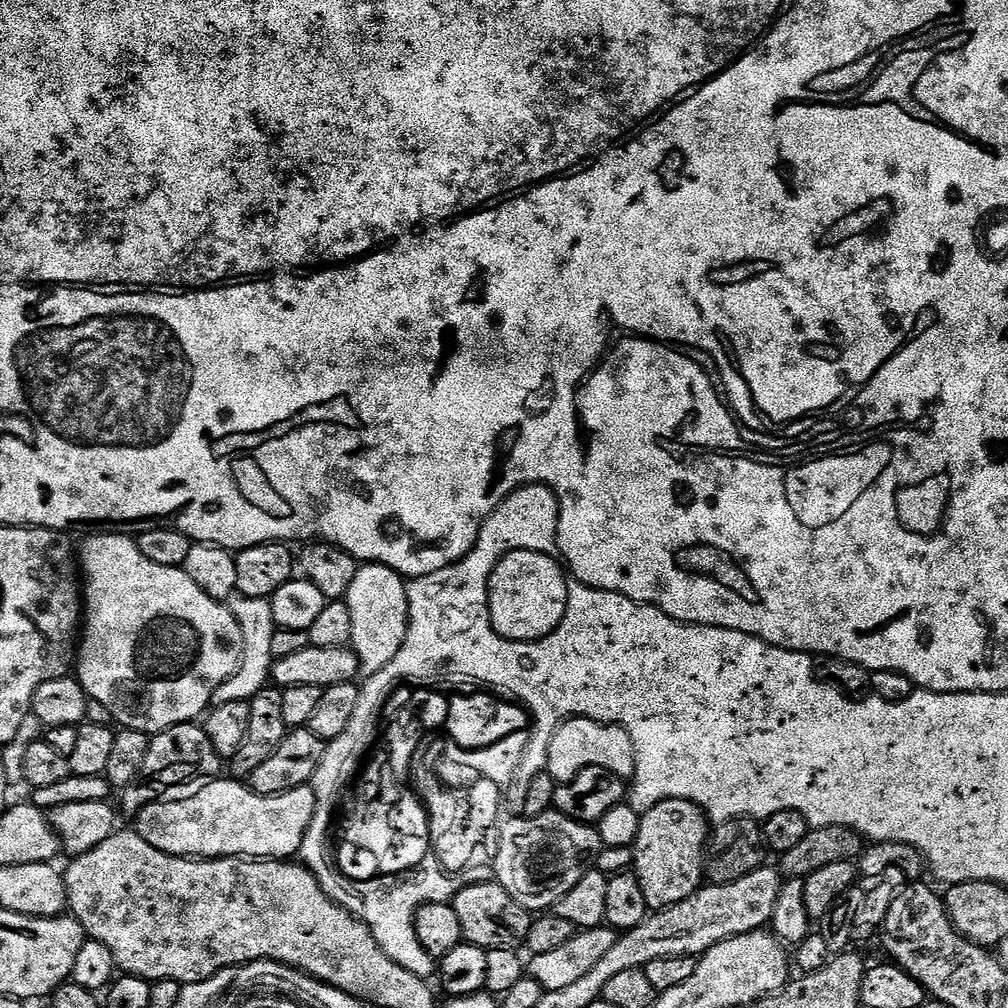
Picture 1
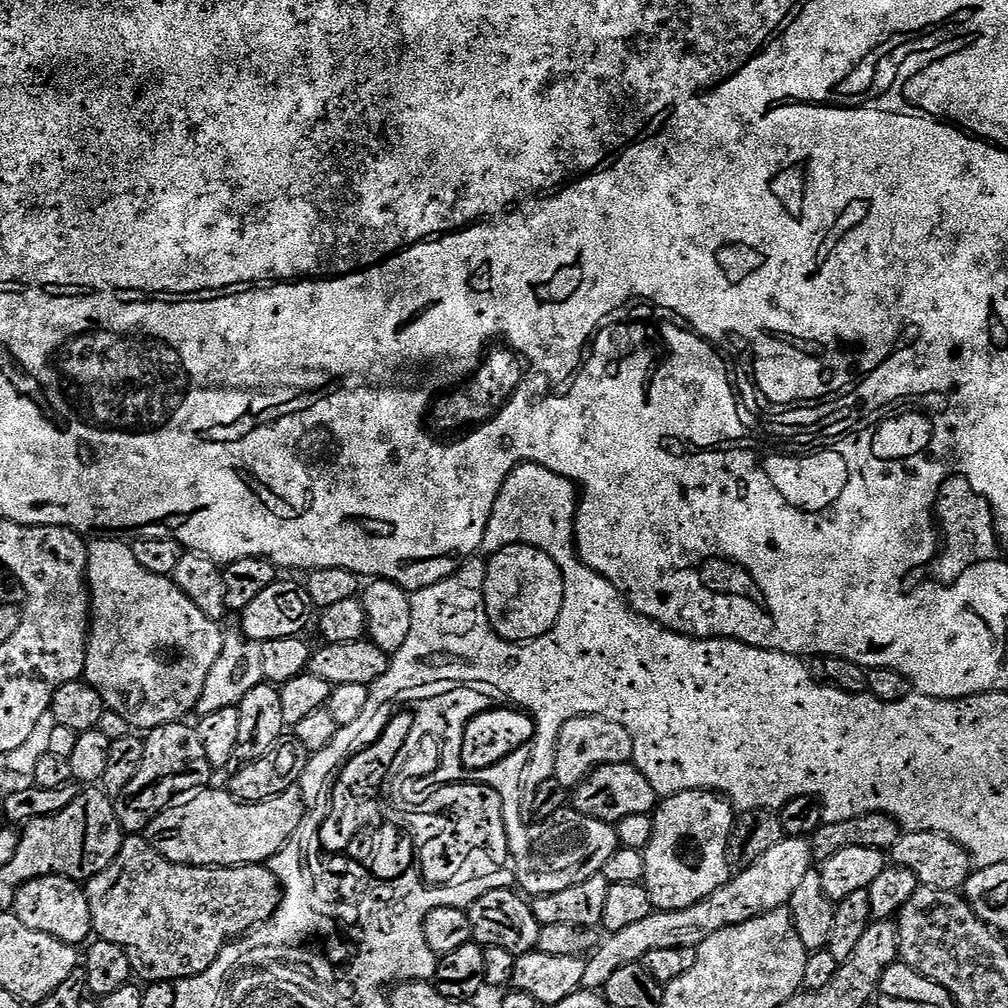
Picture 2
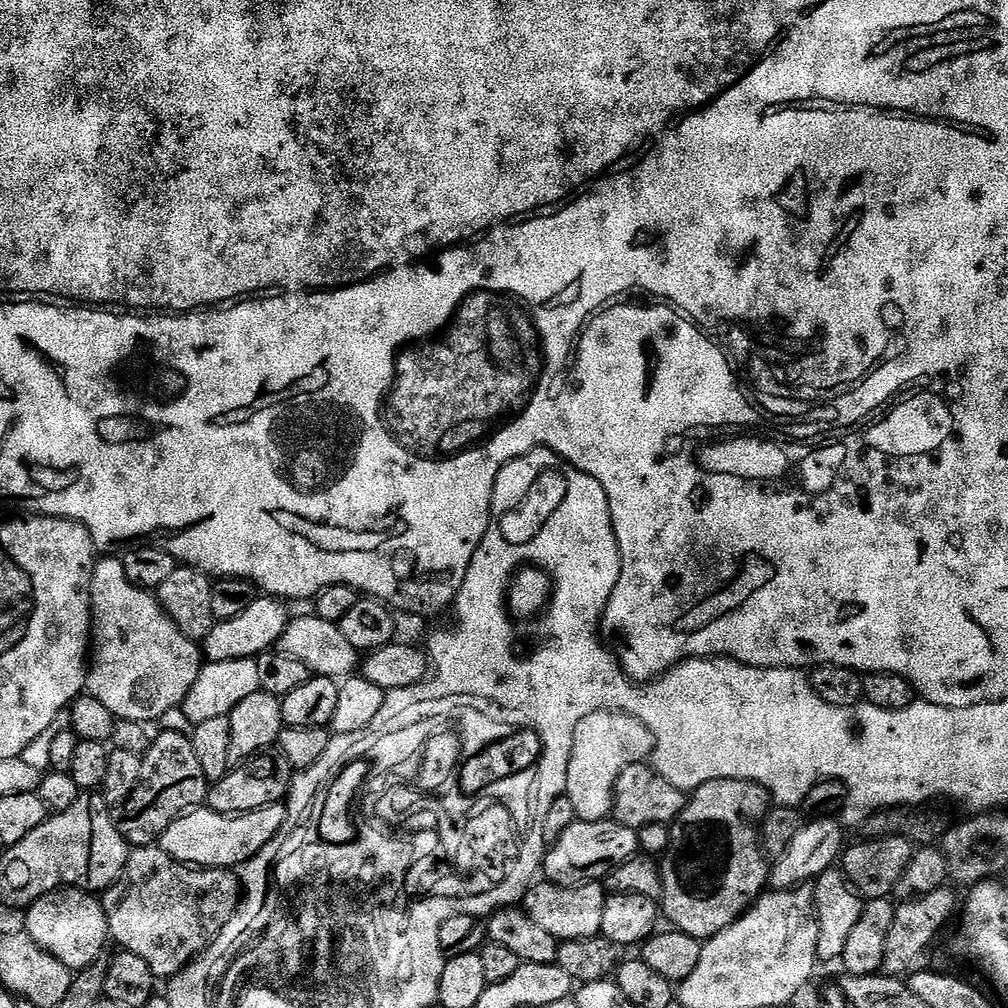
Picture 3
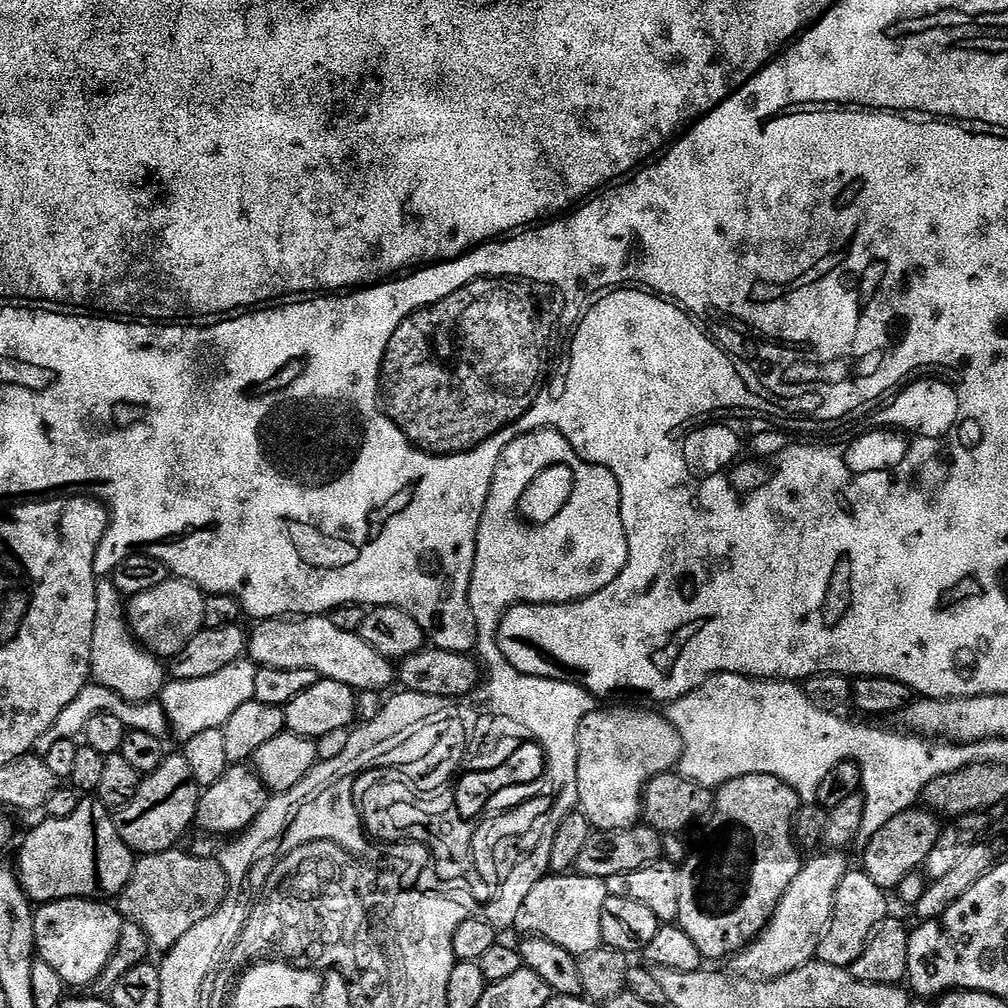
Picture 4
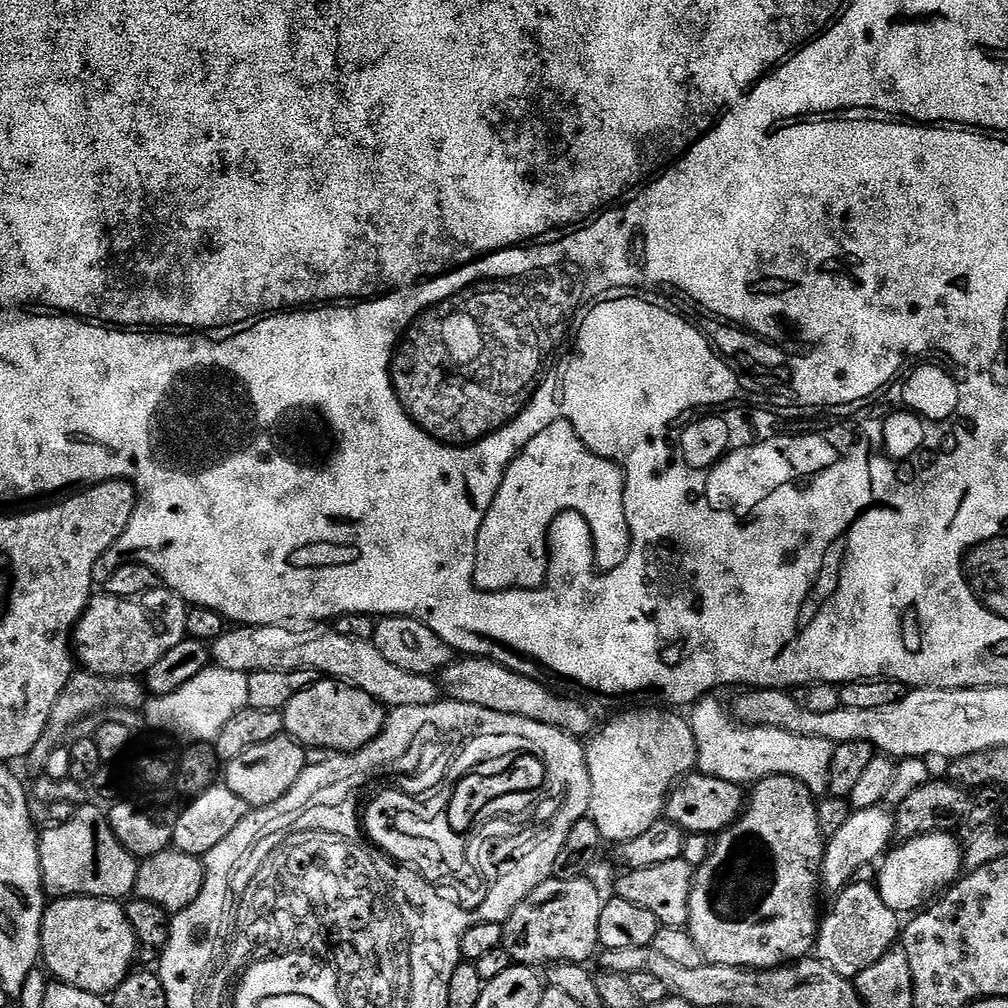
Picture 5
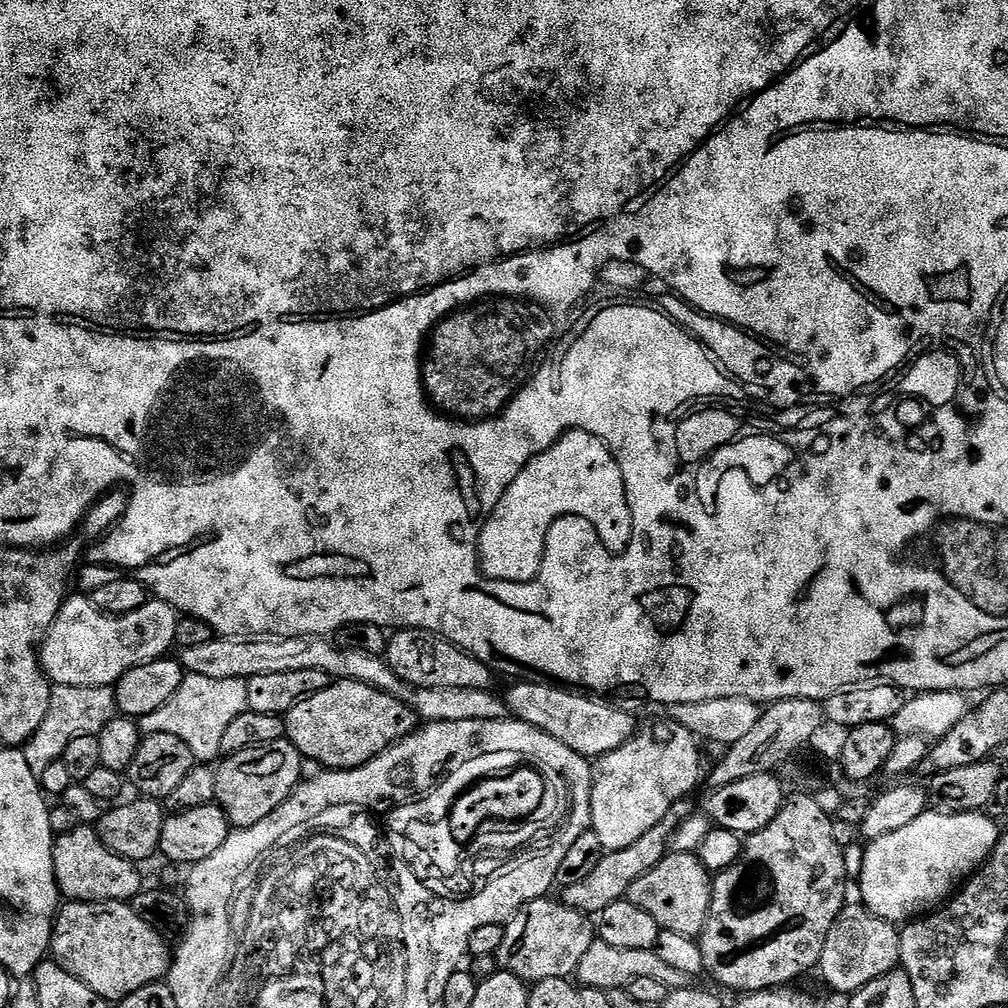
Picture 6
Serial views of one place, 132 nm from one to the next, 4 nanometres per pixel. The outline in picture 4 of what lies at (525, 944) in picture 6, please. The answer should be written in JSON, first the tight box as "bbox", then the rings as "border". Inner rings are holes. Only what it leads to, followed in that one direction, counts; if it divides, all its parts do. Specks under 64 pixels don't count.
{"bbox":[514,874,608,958],"border":[[[545,874],[526,894],[526,902],[518,909],[518,918],[514,925],[515,931],[520,931],[521,937],[537,936],[550,942],[554,946],[562,946],[562,950],[570,950],[570,954],[577,958],[598,950],[603,944],[602,938],[602,905],[608,897],[608,885],[598,878],[577,876],[575,874]]]}

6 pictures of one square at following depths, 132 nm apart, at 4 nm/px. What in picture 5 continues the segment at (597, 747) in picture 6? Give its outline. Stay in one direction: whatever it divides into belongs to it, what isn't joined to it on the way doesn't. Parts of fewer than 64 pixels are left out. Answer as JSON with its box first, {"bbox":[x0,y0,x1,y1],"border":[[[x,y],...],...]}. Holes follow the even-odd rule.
{"bbox":[438,659,593,738],"border":[[[457,659],[439,673],[438,683],[443,695],[449,701],[469,703],[474,709],[484,707],[486,710],[498,711],[500,714],[514,714],[522,718],[530,718],[534,722],[542,722],[560,728],[563,732],[569,732],[571,736],[577,738],[587,737],[593,731],[592,716],[582,705],[575,704],[572,700],[563,700],[560,697],[563,695],[557,694],[551,687],[541,684],[538,680],[531,680],[528,676],[518,674],[506,666],[496,664],[492,660]]]}

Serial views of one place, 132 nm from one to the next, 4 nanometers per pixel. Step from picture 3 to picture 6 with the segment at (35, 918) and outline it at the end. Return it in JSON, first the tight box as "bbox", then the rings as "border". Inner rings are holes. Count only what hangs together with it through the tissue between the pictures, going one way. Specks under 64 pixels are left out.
{"bbox":[50,900,174,1002],"border":[[[77,900],[65,903],[60,911],[56,913],[56,924],[52,928],[52,947],[50,952],[61,968],[67,968],[70,974],[74,974],[74,978],[86,982],[86,986],[90,986],[90,990],[94,990],[96,996],[101,996],[109,1002],[119,1002],[125,1000],[130,994],[134,994],[134,990],[142,990],[142,986],[147,984],[159,984],[167,977],[168,970],[172,967],[174,959],[170,948],[168,952],[168,944],[169,941],[161,936],[159,932],[156,932],[154,926],[150,926],[150,922],[146,922],[141,916],[134,914],[131,903],[122,900],[107,900],[106,902],[94,902],[91,904],[90,902]]]}

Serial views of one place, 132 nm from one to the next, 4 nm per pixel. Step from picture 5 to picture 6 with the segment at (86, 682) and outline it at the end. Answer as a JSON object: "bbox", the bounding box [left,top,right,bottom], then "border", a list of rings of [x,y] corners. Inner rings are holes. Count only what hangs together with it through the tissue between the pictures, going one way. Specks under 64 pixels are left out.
{"bbox":[23,685,118,775],"border":[[[55,685],[52,689],[50,707],[45,721],[23,747],[24,757],[30,770],[40,775],[51,762],[63,759],[64,752],[73,738],[80,735],[99,735],[118,714],[116,693],[113,687],[78,687]]]}

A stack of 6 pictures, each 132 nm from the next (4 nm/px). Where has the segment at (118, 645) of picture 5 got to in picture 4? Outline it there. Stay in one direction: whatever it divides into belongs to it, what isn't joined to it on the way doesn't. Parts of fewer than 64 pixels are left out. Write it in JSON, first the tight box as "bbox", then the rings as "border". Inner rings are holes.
{"bbox":[126,578,205,658],"border":[[[169,578],[162,586],[131,597],[126,604],[128,630],[143,647],[157,658],[177,656],[204,627],[202,606],[205,593],[191,580]]]}

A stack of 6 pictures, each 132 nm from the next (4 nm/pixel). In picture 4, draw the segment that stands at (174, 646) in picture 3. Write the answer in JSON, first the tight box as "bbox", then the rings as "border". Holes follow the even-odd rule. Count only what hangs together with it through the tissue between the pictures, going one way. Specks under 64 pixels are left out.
{"bbox":[92,578,166,703],"border":[[[104,578],[96,585],[96,617],[94,618],[94,638],[92,639],[92,675],[95,683],[101,684],[106,690],[113,691],[130,703],[146,703],[155,701],[166,683],[166,668],[159,659],[147,648],[141,646],[136,637],[128,630],[126,604],[111,579]]]}

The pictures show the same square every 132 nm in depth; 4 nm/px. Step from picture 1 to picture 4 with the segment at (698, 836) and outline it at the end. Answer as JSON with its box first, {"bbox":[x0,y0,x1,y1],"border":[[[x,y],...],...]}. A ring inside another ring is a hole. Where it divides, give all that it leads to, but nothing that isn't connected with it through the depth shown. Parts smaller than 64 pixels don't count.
{"bbox":[678,774,801,961],"border":[[[746,774],[715,789],[700,845],[679,865],[678,882],[678,923],[705,961],[729,959],[744,951],[770,922],[790,882],[798,878],[801,849],[792,838],[792,819],[801,803],[793,788],[770,774]]]}

